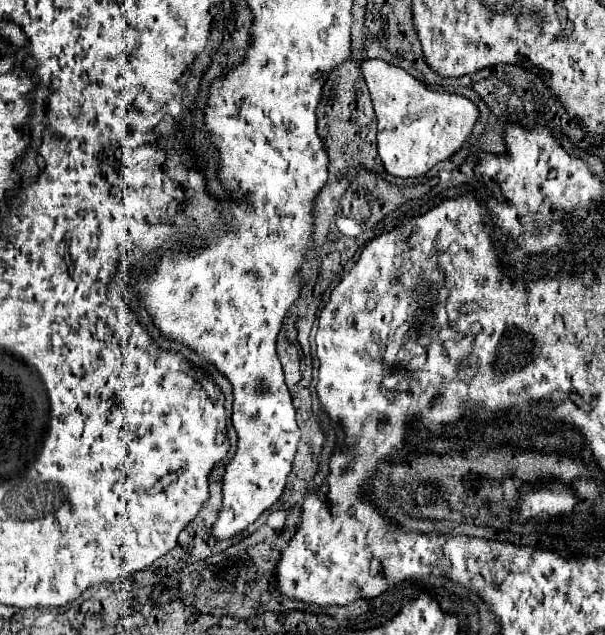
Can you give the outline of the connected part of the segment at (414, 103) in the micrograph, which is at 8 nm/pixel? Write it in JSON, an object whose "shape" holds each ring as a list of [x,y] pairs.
{"shape":[[[381,59],[361,63],[363,73],[371,73],[371,101],[377,115],[377,149],[383,167],[395,177],[421,177],[439,161],[449,159],[465,145],[477,121],[477,107],[455,93],[439,93],[429,89],[401,67]]]}

